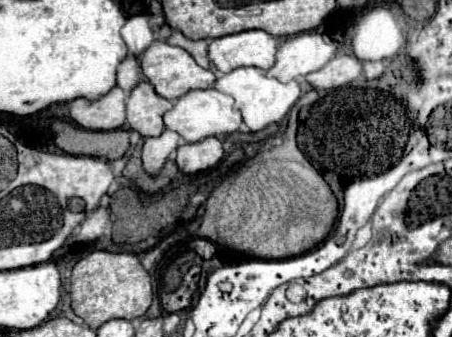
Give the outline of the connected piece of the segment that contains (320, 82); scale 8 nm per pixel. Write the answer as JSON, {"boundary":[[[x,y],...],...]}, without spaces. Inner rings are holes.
{"boundary":[[[335,57],[331,59],[323,69],[309,73],[307,81],[315,87],[315,89],[335,89],[335,87],[343,87],[351,81],[355,81],[361,75],[363,67],[361,61],[357,57]]]}

